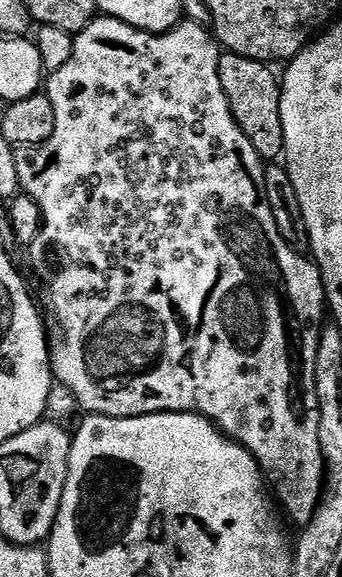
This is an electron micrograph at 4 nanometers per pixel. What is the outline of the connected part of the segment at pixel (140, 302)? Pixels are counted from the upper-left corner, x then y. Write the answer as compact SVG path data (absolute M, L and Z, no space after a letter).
M97 16L75 38L73 57L70 61L51 73L47 78L46 92L50 103L54 103L54 135L50 135L50 139L41 145L20 147L16 150L18 179L20 180L21 190L30 199L34 199L34 203L38 203L38 207L44 216L44 226L38 235L38 239L34 239L34 243L30 246L30 253L32 253L32 269L36 272L37 279L44 284L44 301L48 304L48 309L52 312L52 317L56 320L57 327L60 328L60 338L57 341L55 338L50 345L52 376L59 384L61 381L72 392L73 399L85 409L83 412L88 415L141 417L151 413L199 413L200 416L211 421L216 428L221 429L232 440L237 441L239 445L246 447L252 452L252 458L260 463L261 470L266 474L267 480L274 490L274 497L278 502L279 508L285 514L288 512L297 521L297 526L303 527L307 525L309 519L314 515L314 511L320 502L320 495L324 492L324 460L322 459L322 447L318 443L318 419L320 418L320 412L318 411L318 395L314 391L314 359L318 355L320 330L326 324L324 280L320 274L320 268L316 266L315 260L305 259L295 249L291 249L286 243L286 239L282 239L282 235L278 231L278 223L274 223L274 214L270 212L270 199L266 199L265 162L261 161L258 151L254 151L254 143L250 143L250 139L246 139L246 135L242 135L242 131L230 111L230 103L226 99L226 91L222 91L222 79L218 75L218 67L220 66L220 58L222 56L221 46L207 28L204 30L202 26L195 25L192 21L187 21L185 20L177 25L169 33L147 33L141 29L130 27L113 17Z

